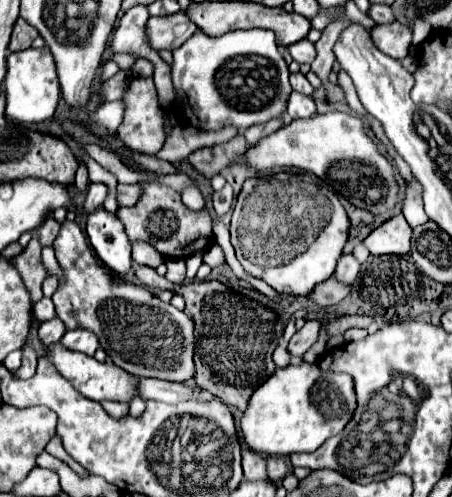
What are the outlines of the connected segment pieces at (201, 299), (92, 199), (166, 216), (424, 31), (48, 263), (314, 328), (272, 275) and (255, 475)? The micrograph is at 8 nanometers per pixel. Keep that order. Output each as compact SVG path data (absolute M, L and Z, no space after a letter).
M133 264L135 276L141 282L141 286L149 288L151 292L159 292L159 280L163 280L161 290L171 290L175 294L181 294L185 299L185 312L193 318L195 322L195 382L199 388L211 392L215 398L223 400L227 406L237 406L239 410L245 410L251 394L275 372L275 364L273 364L273 352L279 344L279 338L283 336L283 328L285 322L281 316L277 316L275 310L271 310L269 306L251 300L247 296L237 294L235 290L231 290L229 286L225 286L219 280L198 281L195 284L186 285L167 284L167 280L163 276L159 276L153 268L149 266L141 266L141 264Z
M91 184L89 190L87 190L87 198L85 198L85 202L83 202L83 210L85 210L87 214L95 212L95 208L103 204L105 196L107 196L107 186L105 186L105 184Z
M139 182L141 186L141 198L133 208L119 208L117 210L117 218L123 222L127 236L131 238L131 242L143 240L147 244L151 244L163 258L189 258L201 250L207 250L209 244L213 242L213 228L211 228L211 216L209 210L203 208L199 212L189 210L183 202L179 192L175 192L171 186L165 186L161 182Z
M417 18L417 20L415 20L415 24L413 25L412 44L414 46L419 46L423 41L427 39L429 32L431 32L431 25L428 22L425 22L425 20Z
M51 246L43 248L43 250L41 250L41 256L43 256L43 266L47 268L47 272L51 272L51 274L55 274L55 276L59 276L61 272L59 272L59 264L57 264L57 260L55 260L53 248L51 248Z
M307 320L305 326L289 340L289 352L293 358L303 358L303 354L317 342L319 338L319 320Z
M279 172L277 176L245 180L231 218L231 244L237 260L251 276L265 280L277 292L305 296L335 272L335 264L349 238L349 228L347 212L329 186L319 186L307 172Z
M249 448L243 450L243 472L245 480L267 480L267 462L257 452L251 452Z

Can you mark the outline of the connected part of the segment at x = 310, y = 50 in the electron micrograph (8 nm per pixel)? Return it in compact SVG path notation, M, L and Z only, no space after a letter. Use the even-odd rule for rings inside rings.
M307 38L291 44L291 46L289 46L289 52L291 52L293 60L299 62L299 64L303 64L303 62L309 62L309 64L311 64L311 62L315 60L315 54L317 54L317 52L315 52L315 44L309 42Z

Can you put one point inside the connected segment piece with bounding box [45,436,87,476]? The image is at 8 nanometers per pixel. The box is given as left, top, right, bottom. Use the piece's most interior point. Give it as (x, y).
(54, 447)

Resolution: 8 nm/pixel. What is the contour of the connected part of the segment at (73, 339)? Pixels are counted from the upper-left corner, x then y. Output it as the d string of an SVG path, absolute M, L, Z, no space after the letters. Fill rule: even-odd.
M75 328L75 330L67 330L63 340L61 340L67 348L71 350L77 350L77 352L83 352L87 356L93 356L95 350L99 348L99 340L93 332L85 330L85 328Z

